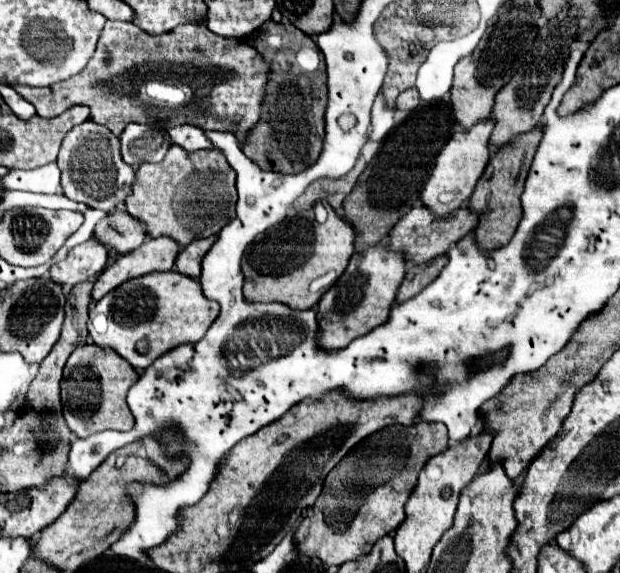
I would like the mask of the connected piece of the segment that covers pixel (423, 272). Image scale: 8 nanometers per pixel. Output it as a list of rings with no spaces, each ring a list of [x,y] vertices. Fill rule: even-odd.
[[[439,256],[439,258],[431,260],[431,262],[421,264],[421,266],[407,264],[405,278],[403,278],[403,282],[401,282],[399,290],[397,290],[395,302],[405,302],[405,300],[409,300],[411,296],[419,294],[427,284],[431,284],[431,282],[439,276],[439,272],[441,272],[441,268],[443,268],[445,264],[447,264],[447,256]]]

